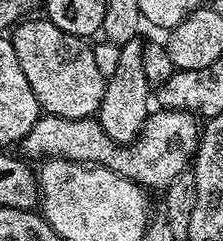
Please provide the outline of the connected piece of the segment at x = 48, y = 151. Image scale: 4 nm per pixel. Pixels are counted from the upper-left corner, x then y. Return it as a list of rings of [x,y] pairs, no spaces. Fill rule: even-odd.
[[[156,110],[149,115],[148,121],[144,124],[138,139],[133,140],[127,146],[115,144],[102,130],[99,119],[89,118],[86,120],[71,120],[70,118],[58,118],[47,114],[41,115],[33,128],[27,132],[24,139],[20,141],[19,151],[25,152],[25,157],[33,156],[36,162],[45,158],[59,158],[62,160],[76,160],[79,164],[103,164],[104,167],[114,170],[120,176],[128,180],[134,180],[145,189],[152,188],[167,189],[176,178],[183,172],[189,171],[193,163],[196,147],[200,144],[202,135],[201,125],[197,117],[190,112],[169,112],[167,110]]]

